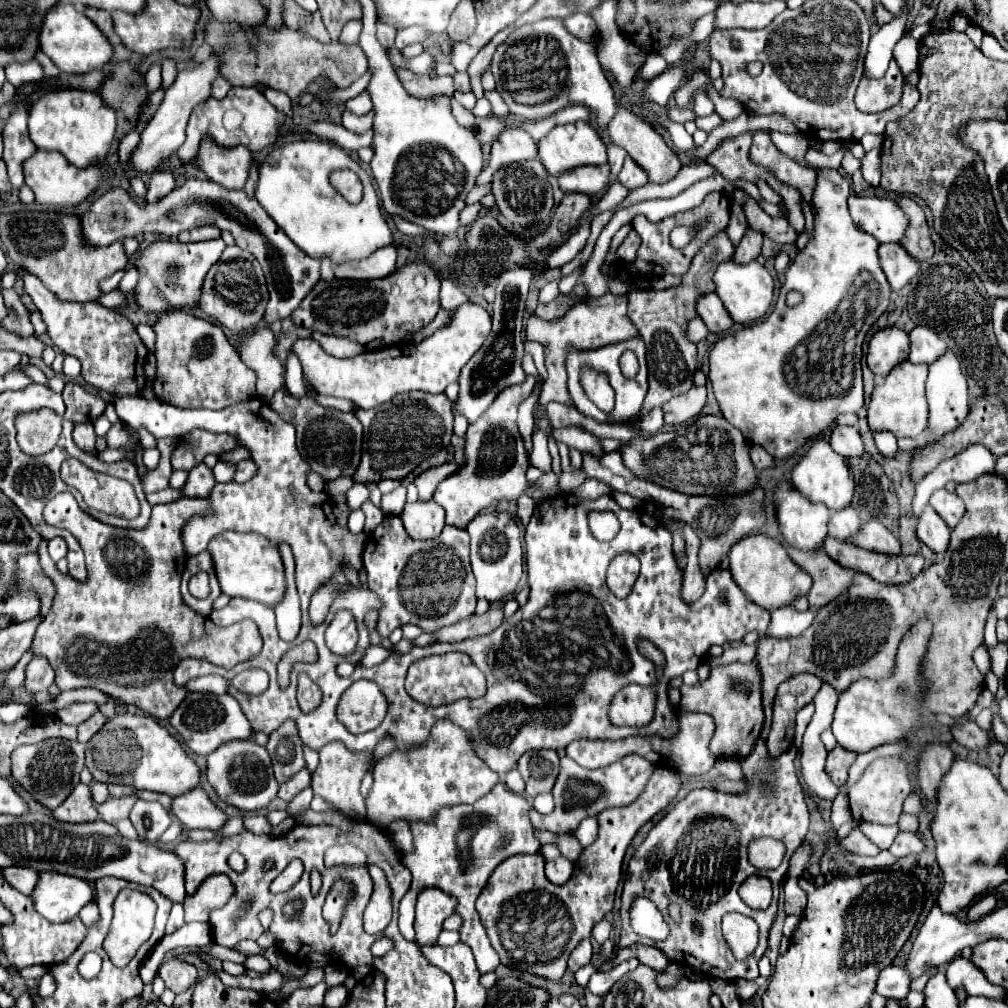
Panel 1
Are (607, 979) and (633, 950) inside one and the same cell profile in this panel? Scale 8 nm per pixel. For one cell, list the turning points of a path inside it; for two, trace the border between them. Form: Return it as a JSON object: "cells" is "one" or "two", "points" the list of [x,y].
{"cells":"two","points":[[602,972],[611,971],[622,962],[628,960],[630,957],[637,958],[637,960],[639,960],[640,963]]}

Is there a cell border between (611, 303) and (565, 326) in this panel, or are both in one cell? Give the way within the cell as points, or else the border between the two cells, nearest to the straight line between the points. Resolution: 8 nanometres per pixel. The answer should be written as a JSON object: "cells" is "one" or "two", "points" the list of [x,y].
{"cells":"one","points":[[584,318],[572,316]]}

